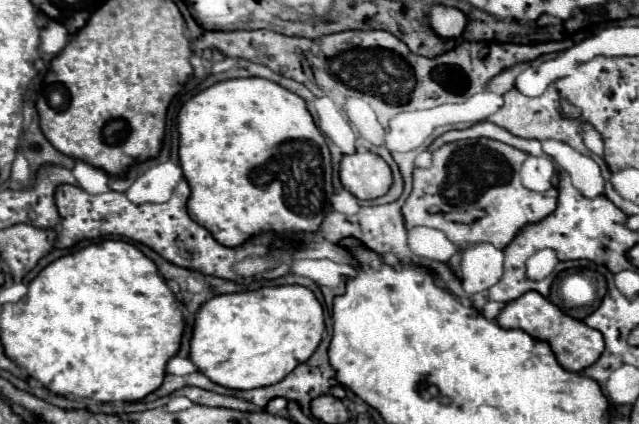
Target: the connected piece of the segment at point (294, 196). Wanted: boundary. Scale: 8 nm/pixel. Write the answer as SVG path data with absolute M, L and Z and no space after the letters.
M248 77L214 83L190 97L178 111L178 161L184 179L190 183L190 217L202 223L214 239L236 247L264 231L310 233L318 231L330 211L332 163L324 135L314 125L306 103L296 93L274 81Z

